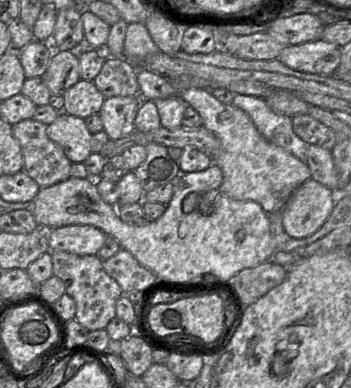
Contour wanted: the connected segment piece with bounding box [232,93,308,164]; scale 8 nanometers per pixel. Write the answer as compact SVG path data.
M236 93L232 104L245 111L260 134L307 164L307 143L292 128L292 117L274 112L264 98Z

